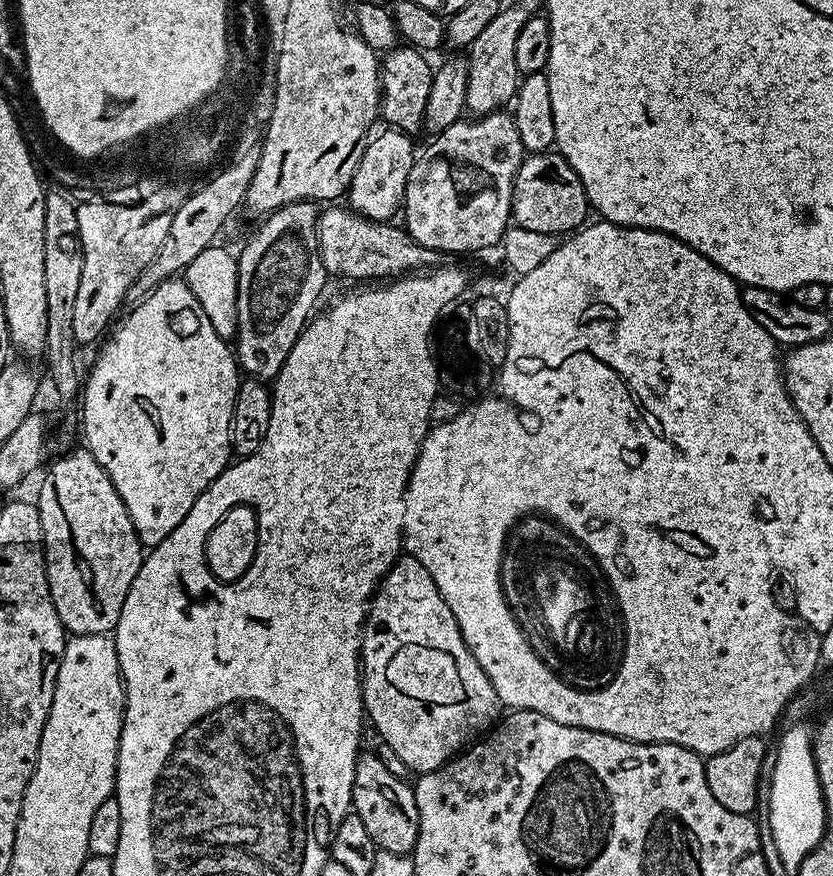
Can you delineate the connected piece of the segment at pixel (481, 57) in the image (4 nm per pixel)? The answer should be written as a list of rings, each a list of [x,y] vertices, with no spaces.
[[[505,7],[496,15],[494,22],[490,22],[490,26],[486,26],[486,30],[482,30],[482,34],[478,34],[478,38],[468,45],[468,81],[464,107],[469,113],[472,111],[473,117],[488,116],[513,103],[522,76],[514,56],[514,46],[518,46],[518,34],[529,19],[530,12],[526,9]]]

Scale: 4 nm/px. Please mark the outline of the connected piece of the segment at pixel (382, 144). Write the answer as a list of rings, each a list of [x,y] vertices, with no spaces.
[[[404,130],[387,131],[381,136],[373,135],[363,145],[352,181],[348,183],[347,207],[357,216],[364,216],[367,220],[388,222],[393,219],[392,215],[396,211],[396,215],[401,211],[408,175],[412,173],[414,155],[412,156],[412,140],[408,137],[411,135]]]

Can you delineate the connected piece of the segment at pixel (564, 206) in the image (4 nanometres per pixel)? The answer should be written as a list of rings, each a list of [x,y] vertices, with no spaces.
[[[545,150],[525,155],[520,161],[512,181],[512,220],[515,227],[540,234],[572,234],[589,219],[588,212],[590,205],[586,190],[563,156]]]

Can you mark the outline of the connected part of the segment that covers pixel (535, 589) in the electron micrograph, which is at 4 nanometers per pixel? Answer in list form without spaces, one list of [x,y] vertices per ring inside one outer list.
[[[533,514],[517,523],[513,527],[506,545],[506,559],[502,565],[502,583],[504,585],[504,597],[512,607],[512,613],[516,620],[524,629],[524,634],[528,638],[528,643],[536,649],[536,655],[543,660],[546,667],[551,668],[565,684],[573,688],[582,688],[585,690],[599,690],[607,688],[610,682],[616,680],[620,667],[624,662],[624,646],[626,643],[626,629],[624,627],[624,615],[620,613],[620,602],[616,598],[612,585],[608,583],[603,571],[598,567],[598,561],[583,544],[577,542],[569,536],[565,529],[559,524],[545,518],[540,514]]]

